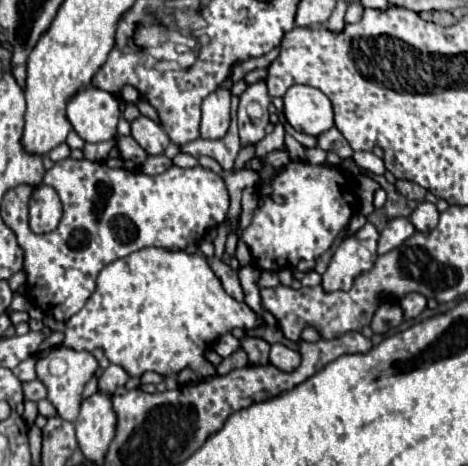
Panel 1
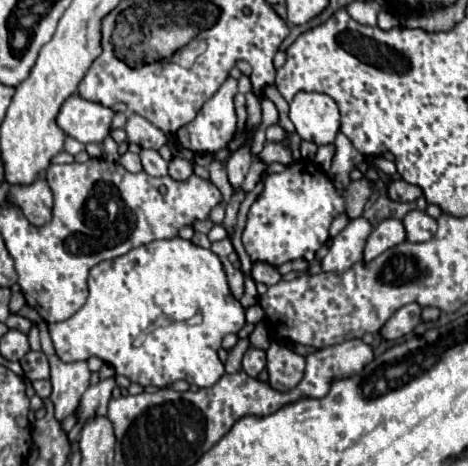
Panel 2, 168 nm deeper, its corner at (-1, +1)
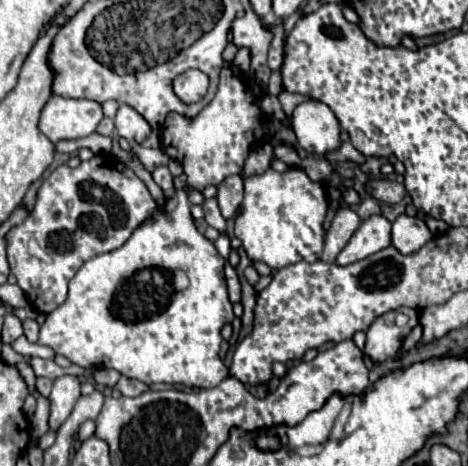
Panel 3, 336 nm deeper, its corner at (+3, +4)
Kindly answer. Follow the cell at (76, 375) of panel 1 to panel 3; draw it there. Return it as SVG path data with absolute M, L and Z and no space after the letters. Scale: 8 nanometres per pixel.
M61 376L55 380L49 396L49 402L51 402L49 430L53 432L59 430L59 426L69 418L79 396L81 396L81 386L75 376Z

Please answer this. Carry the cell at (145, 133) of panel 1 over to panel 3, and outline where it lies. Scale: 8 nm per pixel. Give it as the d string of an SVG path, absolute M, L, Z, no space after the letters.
M121 104L115 114L115 130L121 138L127 138L129 142L137 144L143 142L151 132L147 120L127 104Z

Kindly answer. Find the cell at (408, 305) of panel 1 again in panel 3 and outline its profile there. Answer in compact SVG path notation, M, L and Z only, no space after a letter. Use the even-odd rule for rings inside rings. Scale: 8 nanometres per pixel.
M405 306L391 310L389 314L383 314L381 318L377 318L367 330L363 356L375 364L385 362L387 358L393 358L399 352L407 334L415 328L417 318L419 318L419 312L413 308L405 308ZM399 314L407 316L407 324L401 324L401 328L397 324Z

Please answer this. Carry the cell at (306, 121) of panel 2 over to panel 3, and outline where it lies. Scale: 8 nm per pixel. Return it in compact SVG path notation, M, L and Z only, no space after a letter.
M309 100L295 108L293 130L299 146L309 154L325 156L341 144L341 126L331 108L323 102Z

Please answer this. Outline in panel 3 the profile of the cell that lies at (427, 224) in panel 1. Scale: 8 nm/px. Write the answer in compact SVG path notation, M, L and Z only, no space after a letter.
M407 214L397 216L393 222L393 232L391 232L391 244L401 252L401 254L415 254L425 246L429 240L433 240L431 230L421 222L419 218L411 218Z

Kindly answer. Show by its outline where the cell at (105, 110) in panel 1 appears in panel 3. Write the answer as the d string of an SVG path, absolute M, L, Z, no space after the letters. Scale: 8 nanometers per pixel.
M51 96L41 110L39 130L55 144L59 140L85 138L95 132L103 118L99 102L87 98L63 98Z

